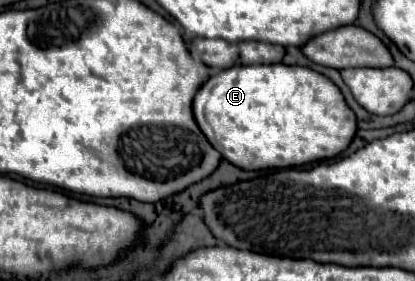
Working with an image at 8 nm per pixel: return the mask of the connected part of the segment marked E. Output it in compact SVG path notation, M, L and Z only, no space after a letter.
M235 64L209 76L195 92L193 116L221 156L243 170L291 168L333 158L349 146L357 130L355 114L329 78L287 64Z

